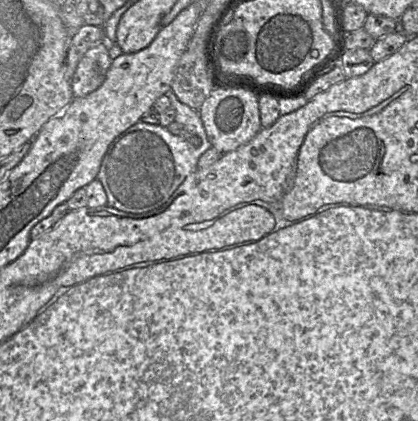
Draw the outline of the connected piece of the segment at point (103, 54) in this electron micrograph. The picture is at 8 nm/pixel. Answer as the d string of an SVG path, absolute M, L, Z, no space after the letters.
M104 43L88 49L71 78L73 97L82 98L98 89L105 80L111 61L109 50Z

